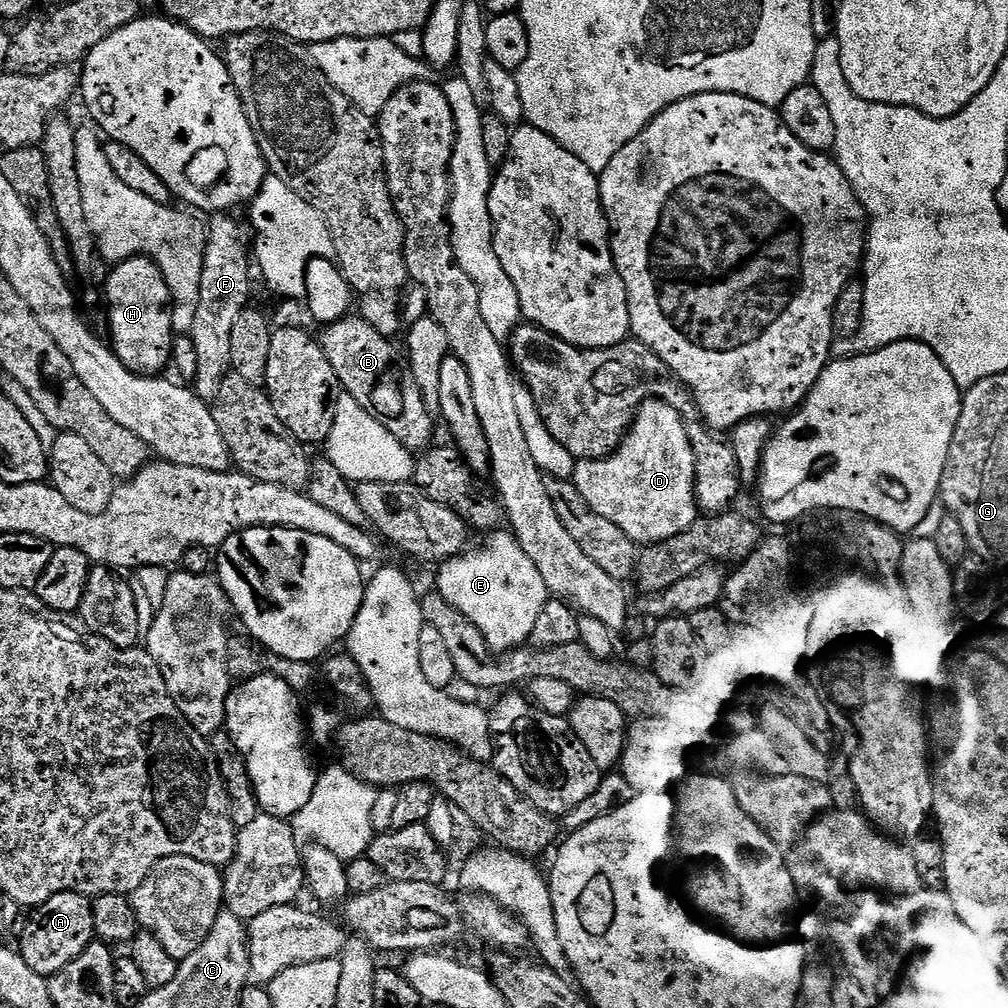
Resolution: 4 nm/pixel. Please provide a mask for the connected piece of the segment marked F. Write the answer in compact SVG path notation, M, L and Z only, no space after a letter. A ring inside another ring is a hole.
M216 214L211 217L212 221L207 221L206 224L206 235L208 238L208 245L204 251L204 261L202 262L202 282L200 283L200 293L198 294L198 310L194 310L194 326L190 333L192 340L194 342L195 352L198 353L198 372L197 376L194 379L194 391L201 400L205 402L211 402L215 400L216 395L218 394L218 386L222 386L224 377L228 374L231 369L232 363L230 362L230 334L234 331L234 321L238 318L238 314L242 314L242 310L246 307L249 307L250 301L248 300L252 296L252 272L254 276L254 264L250 259L250 249L254 244L254 236L250 231L249 225L244 224L240 220L235 220L235 215L232 214Z

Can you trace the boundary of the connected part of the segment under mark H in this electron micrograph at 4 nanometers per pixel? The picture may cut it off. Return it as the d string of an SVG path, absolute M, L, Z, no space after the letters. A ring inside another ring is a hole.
M131 256L129 260L119 261L116 268L108 276L104 284L104 292L108 295L108 328L112 331L110 347L124 365L139 376L156 376L164 367L168 368L172 359L172 309L174 301L170 286L166 286L166 278L162 278L162 270L153 262L151 256Z

